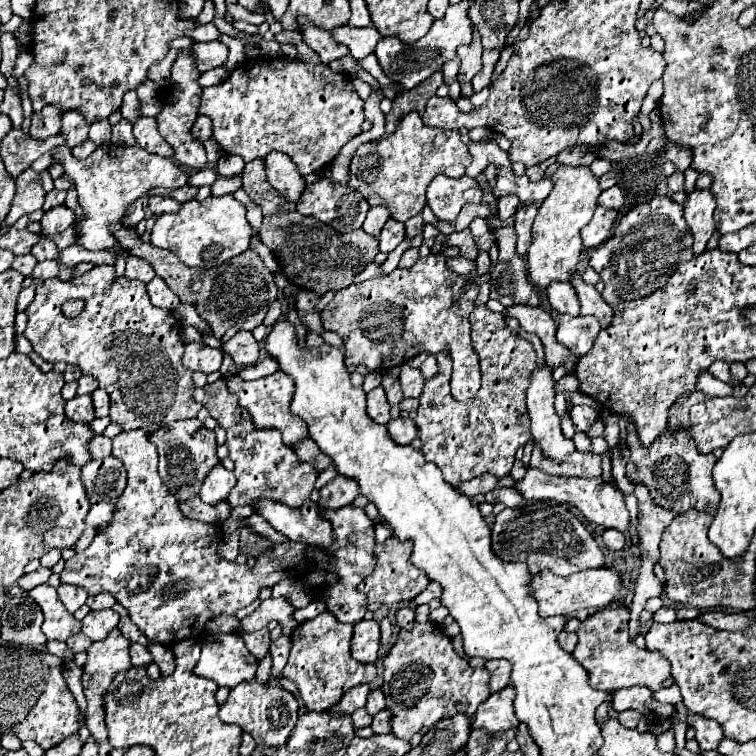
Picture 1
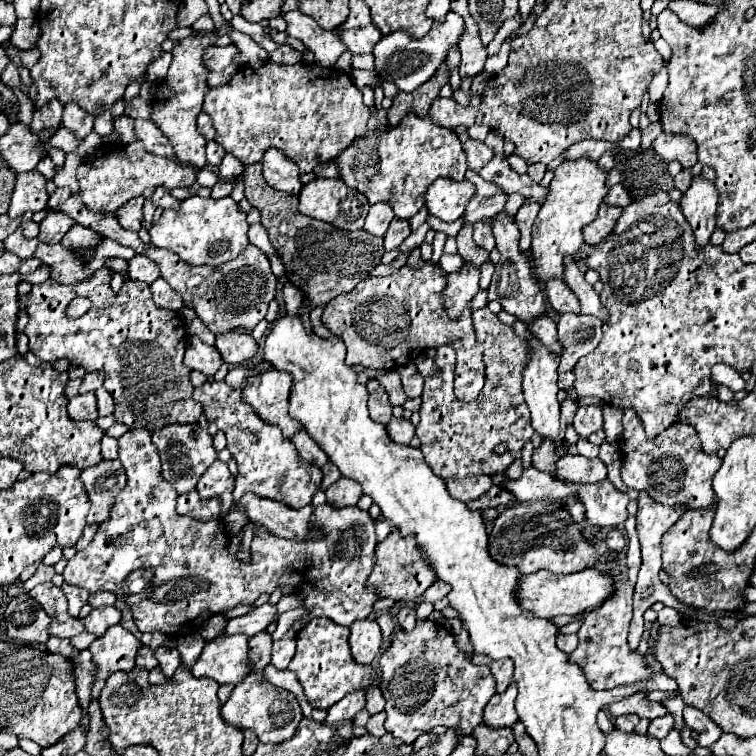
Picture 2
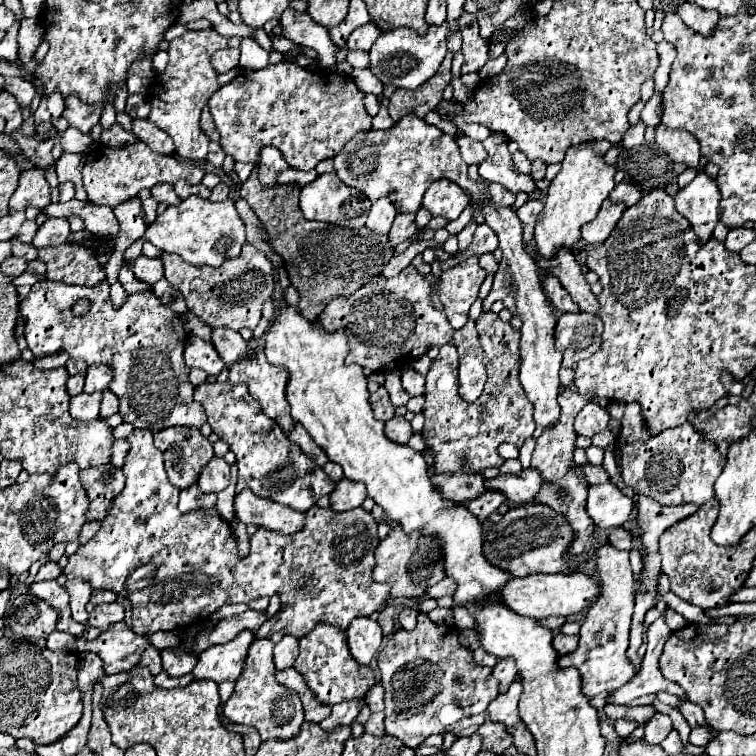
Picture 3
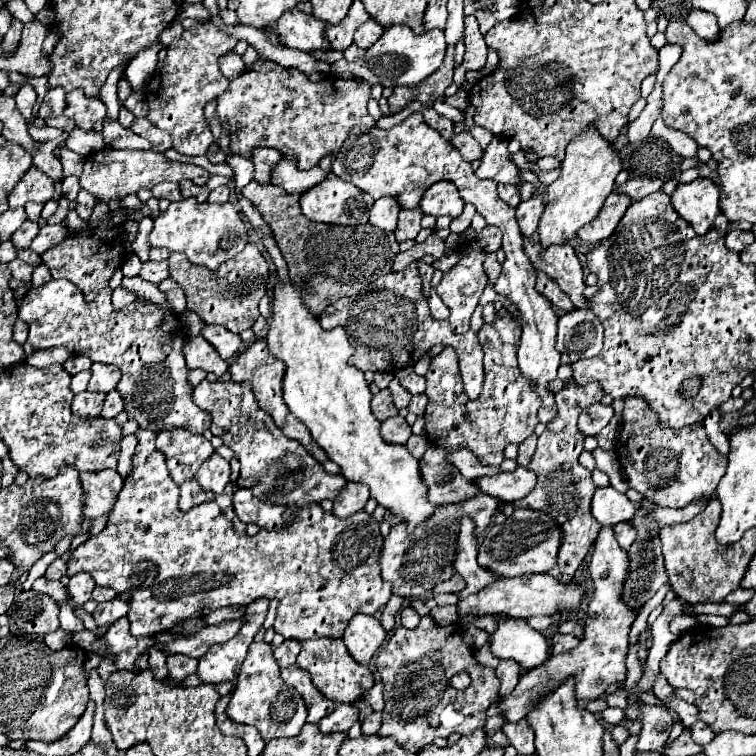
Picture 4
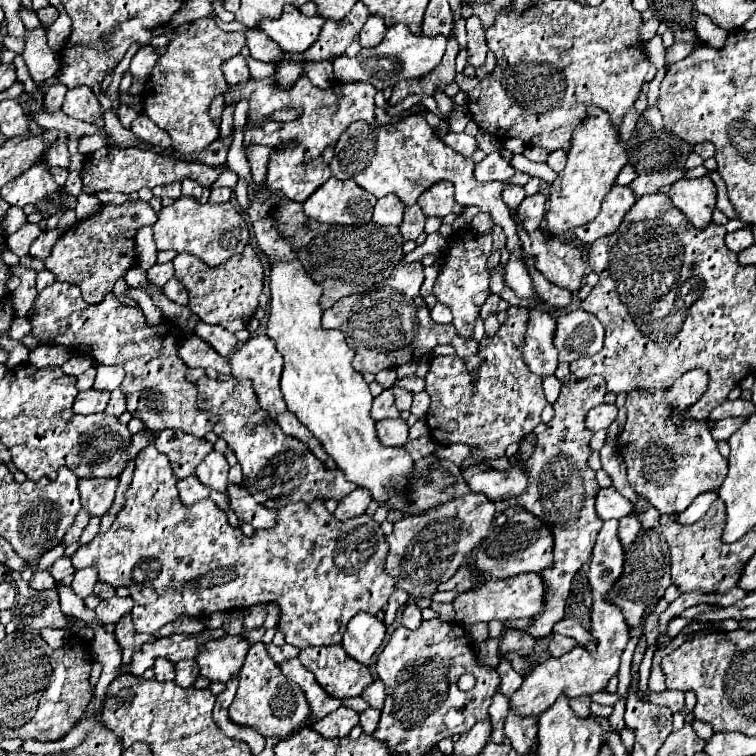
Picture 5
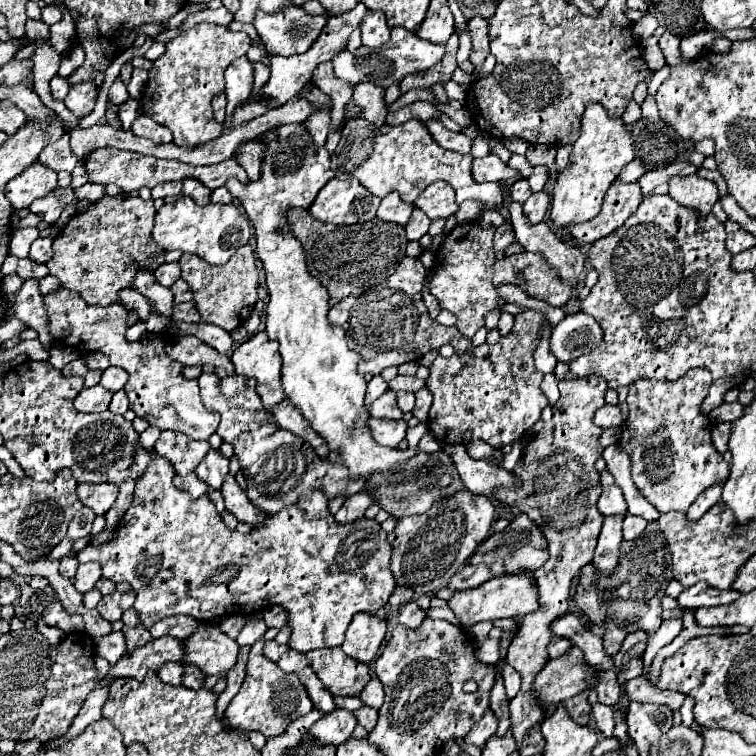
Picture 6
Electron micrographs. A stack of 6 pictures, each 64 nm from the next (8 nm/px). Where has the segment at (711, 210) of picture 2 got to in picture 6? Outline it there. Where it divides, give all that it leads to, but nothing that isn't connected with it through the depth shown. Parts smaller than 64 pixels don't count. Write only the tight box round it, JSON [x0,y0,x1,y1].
[668,176,718,216]

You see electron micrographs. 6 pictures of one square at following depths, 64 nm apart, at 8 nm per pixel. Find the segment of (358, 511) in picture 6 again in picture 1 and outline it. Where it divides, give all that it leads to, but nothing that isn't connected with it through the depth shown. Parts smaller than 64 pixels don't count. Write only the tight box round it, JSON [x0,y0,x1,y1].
[320,476,358,508]

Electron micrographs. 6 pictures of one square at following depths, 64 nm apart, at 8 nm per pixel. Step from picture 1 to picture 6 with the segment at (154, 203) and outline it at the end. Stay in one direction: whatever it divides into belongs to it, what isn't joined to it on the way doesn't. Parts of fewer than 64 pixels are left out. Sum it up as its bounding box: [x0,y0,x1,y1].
[152,182,182,198]

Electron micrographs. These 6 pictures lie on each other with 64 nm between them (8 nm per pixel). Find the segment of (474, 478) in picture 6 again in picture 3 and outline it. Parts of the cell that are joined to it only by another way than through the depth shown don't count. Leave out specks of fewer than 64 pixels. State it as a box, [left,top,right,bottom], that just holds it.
[486,468,542,504]

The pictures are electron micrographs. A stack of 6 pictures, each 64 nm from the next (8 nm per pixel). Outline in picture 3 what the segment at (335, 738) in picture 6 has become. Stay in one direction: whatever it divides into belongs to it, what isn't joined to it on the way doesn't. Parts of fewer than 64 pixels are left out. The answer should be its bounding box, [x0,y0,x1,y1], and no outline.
[320,700,364,732]

